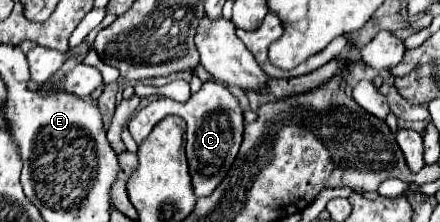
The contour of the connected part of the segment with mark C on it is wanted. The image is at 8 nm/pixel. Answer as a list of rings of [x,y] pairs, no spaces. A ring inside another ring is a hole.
[[[207,80],[199,92],[191,94],[187,102],[175,102],[175,100],[155,100],[147,104],[143,110],[139,110],[127,124],[133,140],[139,144],[143,142],[153,126],[163,120],[167,114],[177,114],[185,118],[187,122],[187,160],[189,160],[189,170],[195,186],[197,196],[209,196],[219,182],[225,178],[227,170],[237,158],[239,146],[243,142],[243,130],[245,130],[245,118],[239,100],[219,82]]]

